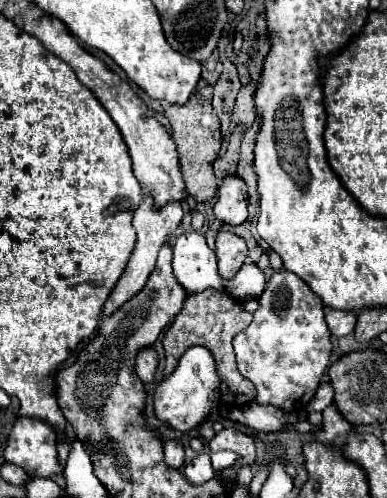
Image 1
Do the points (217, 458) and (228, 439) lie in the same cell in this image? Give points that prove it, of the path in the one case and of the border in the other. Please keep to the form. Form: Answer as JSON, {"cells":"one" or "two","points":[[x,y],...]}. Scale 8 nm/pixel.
{"cells":"two","points":[[212,452],[234,451],[234,453],[241,455],[239,462],[221,473]]}

